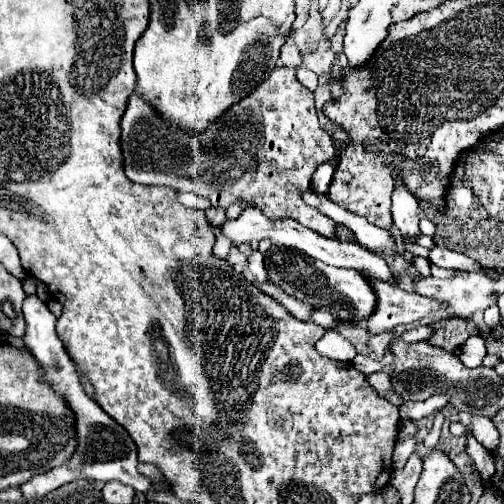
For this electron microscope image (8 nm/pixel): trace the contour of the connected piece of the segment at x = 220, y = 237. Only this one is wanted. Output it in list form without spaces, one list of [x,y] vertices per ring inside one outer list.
[[[215,232],[215,237],[216,242],[213,247],[213,253],[216,256],[225,259],[232,247],[231,240],[220,232]]]

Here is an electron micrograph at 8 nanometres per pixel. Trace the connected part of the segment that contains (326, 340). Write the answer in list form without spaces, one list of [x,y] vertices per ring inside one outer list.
[[[327,330],[325,336],[315,344],[315,348],[319,354],[341,362],[353,362],[353,358],[357,356],[355,346],[335,330]]]

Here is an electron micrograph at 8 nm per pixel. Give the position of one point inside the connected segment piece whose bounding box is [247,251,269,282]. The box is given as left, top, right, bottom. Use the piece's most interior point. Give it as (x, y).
(255, 258)

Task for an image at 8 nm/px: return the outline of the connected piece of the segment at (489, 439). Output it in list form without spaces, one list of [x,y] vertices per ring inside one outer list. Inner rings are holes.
[[[470,414],[471,434],[477,438],[479,444],[485,446],[485,450],[493,452],[499,444],[499,432],[495,428],[495,424],[484,416]]]

